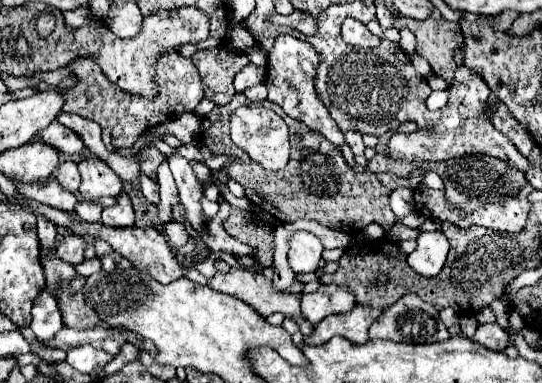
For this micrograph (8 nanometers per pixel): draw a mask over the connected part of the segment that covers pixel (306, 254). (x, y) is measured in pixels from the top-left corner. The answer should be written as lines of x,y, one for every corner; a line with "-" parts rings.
294,231
290,237
288,263
294,273
318,271
318,261
322,259
322,243
316,235
308,231

